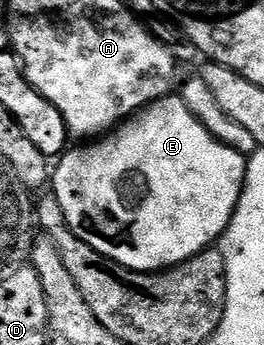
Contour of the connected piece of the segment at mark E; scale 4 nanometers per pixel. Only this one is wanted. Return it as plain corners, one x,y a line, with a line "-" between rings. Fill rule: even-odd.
177,94
155,99
97,141
67,150
52,171
53,198
64,209
66,224
96,253
133,271
165,271
221,240
240,201
247,156
224,145
184,105

